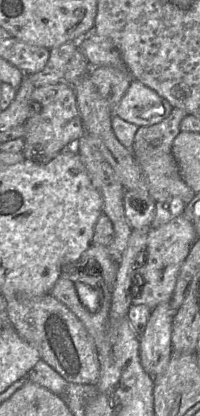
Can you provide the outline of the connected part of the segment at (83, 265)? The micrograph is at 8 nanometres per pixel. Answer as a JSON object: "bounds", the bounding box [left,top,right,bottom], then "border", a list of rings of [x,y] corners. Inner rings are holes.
{"bounds":[74,244,119,292],"border":[[[91,244],[80,260],[74,264],[76,269],[96,274],[104,286],[112,292],[119,264],[111,257],[108,247]]]}

